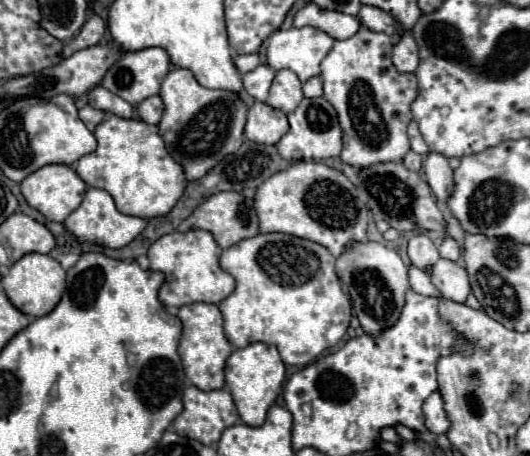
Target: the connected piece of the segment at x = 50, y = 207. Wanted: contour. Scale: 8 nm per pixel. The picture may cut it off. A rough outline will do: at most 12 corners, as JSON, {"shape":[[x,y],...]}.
{"shape":[[69,165],[21,181],[27,205],[63,223],[87,185]]}

